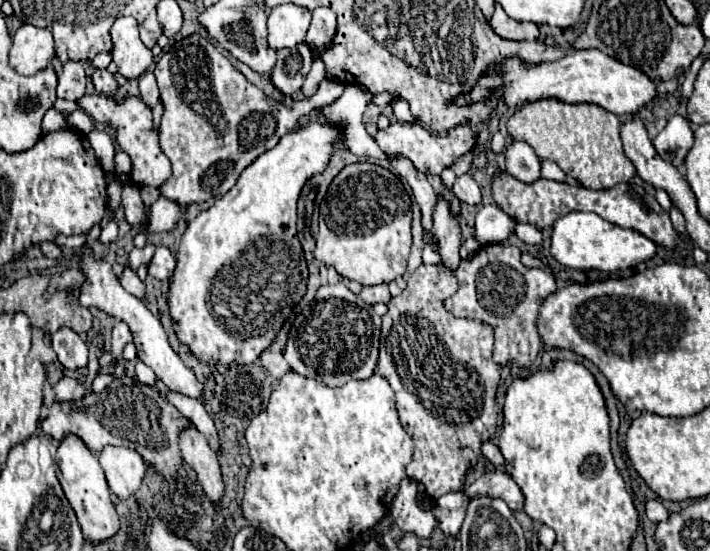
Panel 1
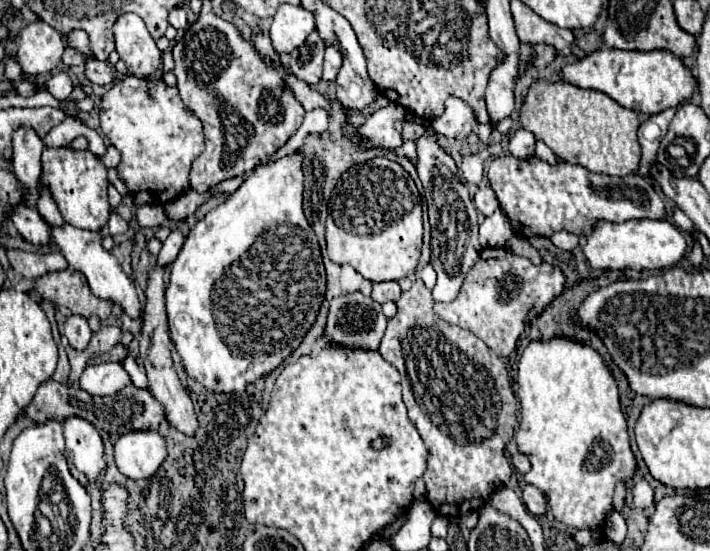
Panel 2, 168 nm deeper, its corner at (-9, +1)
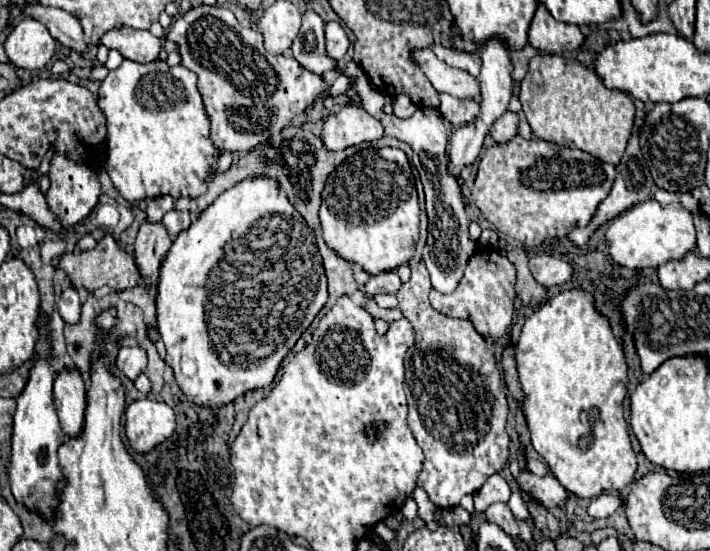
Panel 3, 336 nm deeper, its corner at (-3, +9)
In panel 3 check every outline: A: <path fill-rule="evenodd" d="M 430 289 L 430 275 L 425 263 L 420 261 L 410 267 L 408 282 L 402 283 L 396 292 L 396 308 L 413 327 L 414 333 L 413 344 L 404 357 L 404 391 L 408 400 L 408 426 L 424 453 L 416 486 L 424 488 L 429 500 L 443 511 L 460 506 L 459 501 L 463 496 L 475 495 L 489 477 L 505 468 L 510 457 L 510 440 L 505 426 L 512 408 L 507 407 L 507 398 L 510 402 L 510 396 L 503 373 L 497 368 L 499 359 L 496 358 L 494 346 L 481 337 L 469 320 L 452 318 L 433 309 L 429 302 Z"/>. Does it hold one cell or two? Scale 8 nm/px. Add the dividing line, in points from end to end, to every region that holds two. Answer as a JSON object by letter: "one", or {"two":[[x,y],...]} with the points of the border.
{"A":"one"}

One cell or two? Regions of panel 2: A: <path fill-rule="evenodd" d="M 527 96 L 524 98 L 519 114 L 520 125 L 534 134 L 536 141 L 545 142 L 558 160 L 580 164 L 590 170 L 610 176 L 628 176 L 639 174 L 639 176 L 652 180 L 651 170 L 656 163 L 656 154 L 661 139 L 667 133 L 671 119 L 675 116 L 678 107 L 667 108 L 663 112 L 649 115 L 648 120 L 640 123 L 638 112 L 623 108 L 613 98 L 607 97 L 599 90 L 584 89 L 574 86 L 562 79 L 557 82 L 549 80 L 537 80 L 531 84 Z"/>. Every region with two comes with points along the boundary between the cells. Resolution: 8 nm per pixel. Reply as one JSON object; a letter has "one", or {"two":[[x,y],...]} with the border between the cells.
{"A":{"two":[[640,123],[636,138],[640,145],[641,155],[635,170],[636,172]]}}

